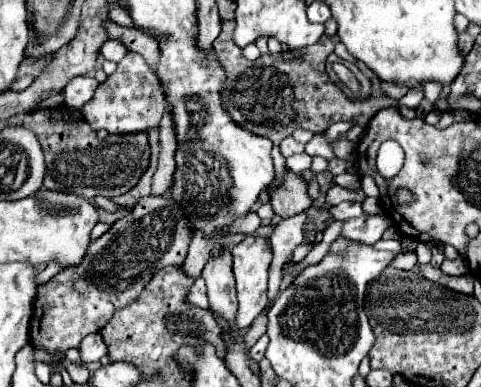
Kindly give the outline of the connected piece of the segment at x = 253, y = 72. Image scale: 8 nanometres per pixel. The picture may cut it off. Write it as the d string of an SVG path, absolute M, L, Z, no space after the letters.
M225 20L221 24L221 34L213 42L213 48L225 66L227 72L227 84L223 90L223 102L231 112L231 118L251 130L253 134L269 138L273 144L281 144L283 138L291 136L295 128L307 128L315 134L327 130L335 122L351 122L351 124L367 124L371 116L379 108L389 108L397 106L397 100L389 98L387 94L381 92L381 80L373 74L371 68L367 68L363 62L357 62L359 70L371 78L375 86L375 94L369 102L353 102L349 100L327 76L325 72L325 60L333 52L333 46L337 38L323 36L313 46L301 48L301 50L289 50L289 52L279 52L275 54L265 54L257 58L255 62L249 62L243 56L243 50L233 42L233 30L235 30L235 20Z

